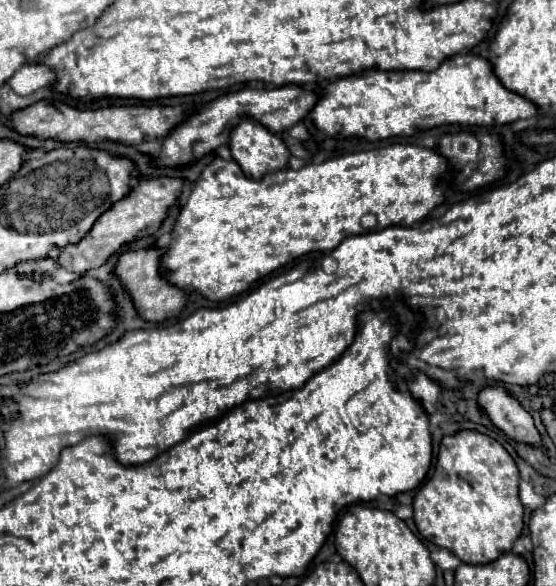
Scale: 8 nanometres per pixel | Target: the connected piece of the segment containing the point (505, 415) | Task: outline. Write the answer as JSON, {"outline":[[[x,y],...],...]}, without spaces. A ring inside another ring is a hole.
{"outline":[[[488,387],[478,395],[478,403],[490,421],[502,429],[508,437],[528,445],[540,445],[540,433],[534,427],[534,421],[520,403],[510,397],[504,387]]]}

